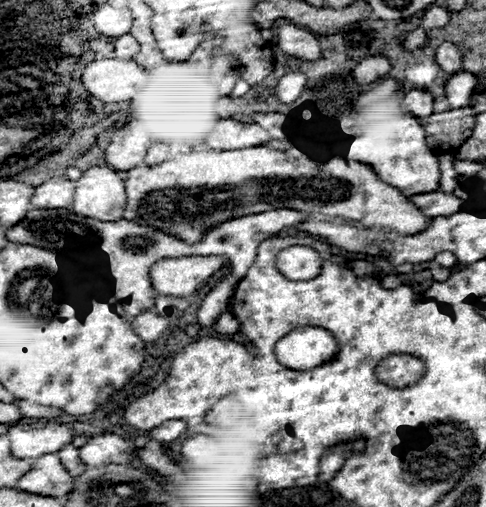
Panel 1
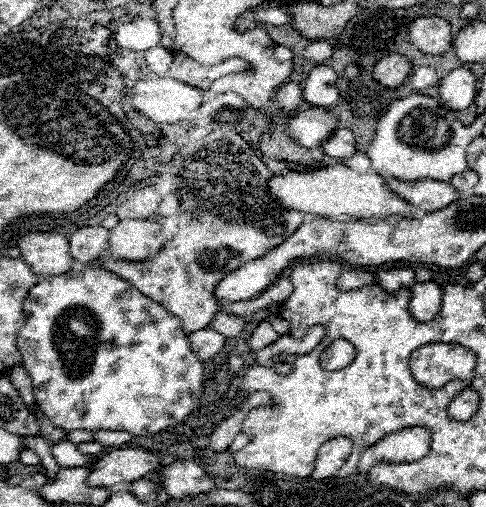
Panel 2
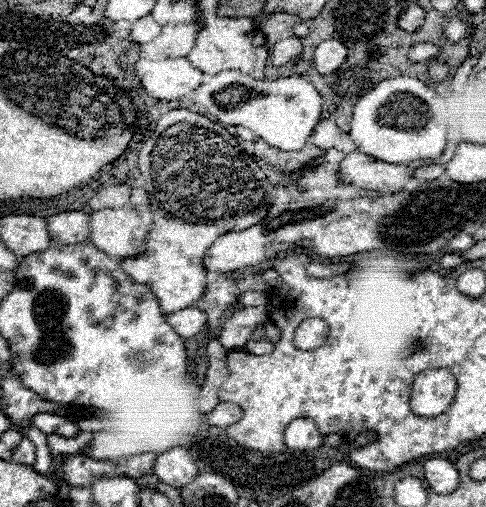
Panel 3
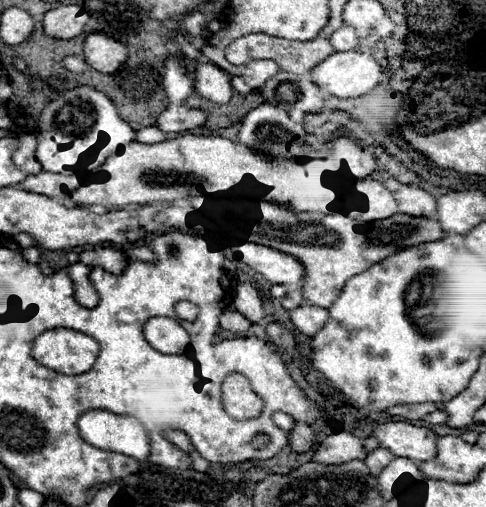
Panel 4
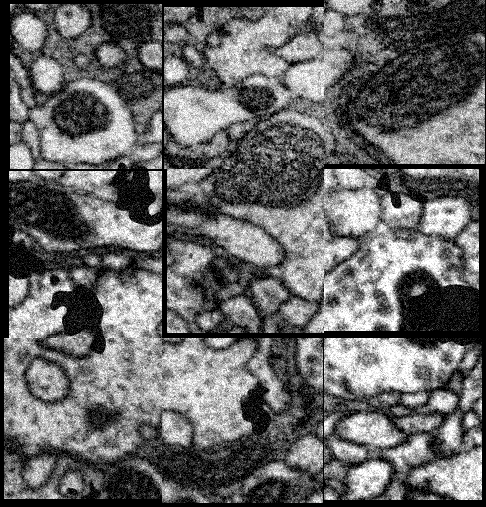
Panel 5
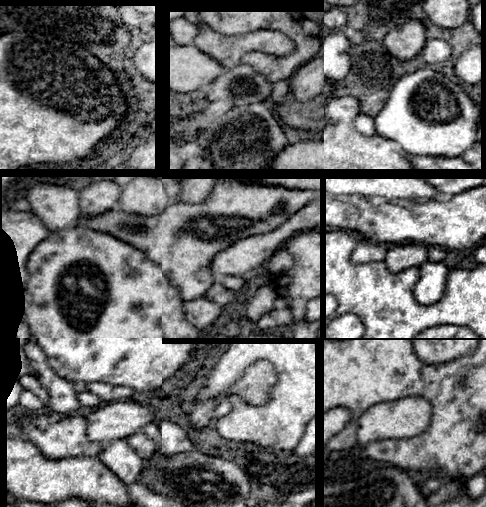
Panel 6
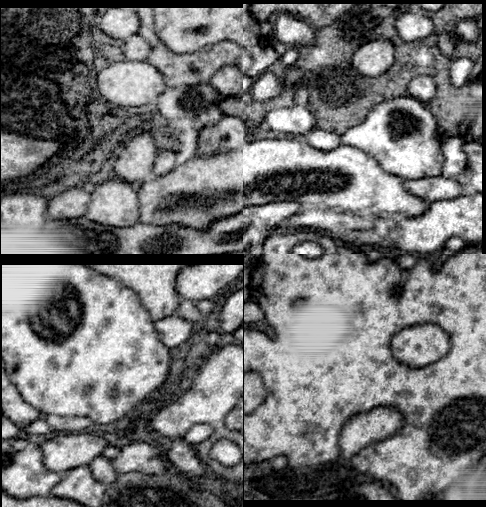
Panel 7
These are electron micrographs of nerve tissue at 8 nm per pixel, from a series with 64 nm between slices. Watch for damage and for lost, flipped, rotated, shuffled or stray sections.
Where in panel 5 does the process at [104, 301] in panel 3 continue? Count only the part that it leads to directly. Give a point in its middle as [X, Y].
[393, 318]

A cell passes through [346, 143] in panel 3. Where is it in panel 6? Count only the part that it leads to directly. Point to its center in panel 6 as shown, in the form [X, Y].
[340, 110]

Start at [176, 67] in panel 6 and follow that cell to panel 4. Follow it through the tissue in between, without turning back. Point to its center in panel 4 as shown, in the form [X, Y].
[354, 74]

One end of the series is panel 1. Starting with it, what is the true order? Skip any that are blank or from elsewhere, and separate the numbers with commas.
1, 7, 4, 6, 2, 5, 3

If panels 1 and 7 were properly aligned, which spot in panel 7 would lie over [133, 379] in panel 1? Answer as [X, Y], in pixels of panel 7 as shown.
[154, 386]

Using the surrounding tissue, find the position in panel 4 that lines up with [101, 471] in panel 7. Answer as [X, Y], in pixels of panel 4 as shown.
[386, 460]

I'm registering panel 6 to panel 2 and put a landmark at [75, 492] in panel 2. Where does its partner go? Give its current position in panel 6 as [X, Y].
[79, 443]

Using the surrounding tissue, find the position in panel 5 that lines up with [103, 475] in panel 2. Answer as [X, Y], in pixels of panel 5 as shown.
[401, 439]

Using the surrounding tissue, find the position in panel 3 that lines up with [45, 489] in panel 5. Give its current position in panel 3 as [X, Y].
[436, 501]

